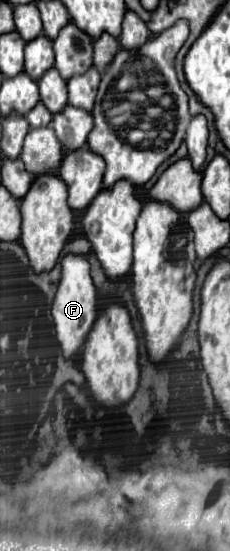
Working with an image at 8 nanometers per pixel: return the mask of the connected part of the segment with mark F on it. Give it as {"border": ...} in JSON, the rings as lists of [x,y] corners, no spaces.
{"border":[[[67,253],[61,259],[61,279],[57,285],[57,293],[51,305],[51,315],[53,315],[53,323],[55,323],[55,331],[57,331],[57,341],[65,353],[65,357],[73,357],[79,353],[79,349],[83,347],[83,341],[95,321],[97,315],[97,289],[93,285],[93,279],[89,275],[89,263],[83,255],[73,255]]]}

